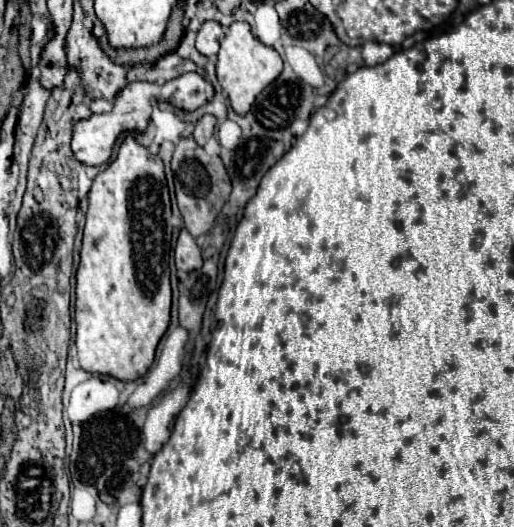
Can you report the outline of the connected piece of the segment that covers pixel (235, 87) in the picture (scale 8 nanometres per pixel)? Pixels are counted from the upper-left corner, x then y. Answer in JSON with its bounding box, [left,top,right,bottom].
[217,20,283,114]

